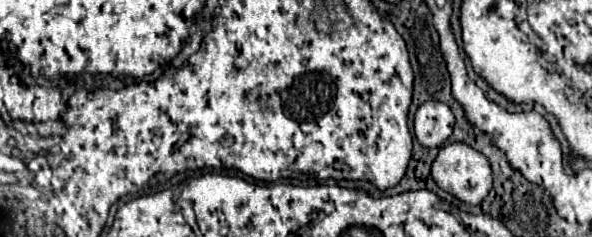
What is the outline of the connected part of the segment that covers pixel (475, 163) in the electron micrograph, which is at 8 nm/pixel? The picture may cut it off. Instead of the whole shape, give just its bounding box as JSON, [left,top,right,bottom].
[431,143,491,205]

